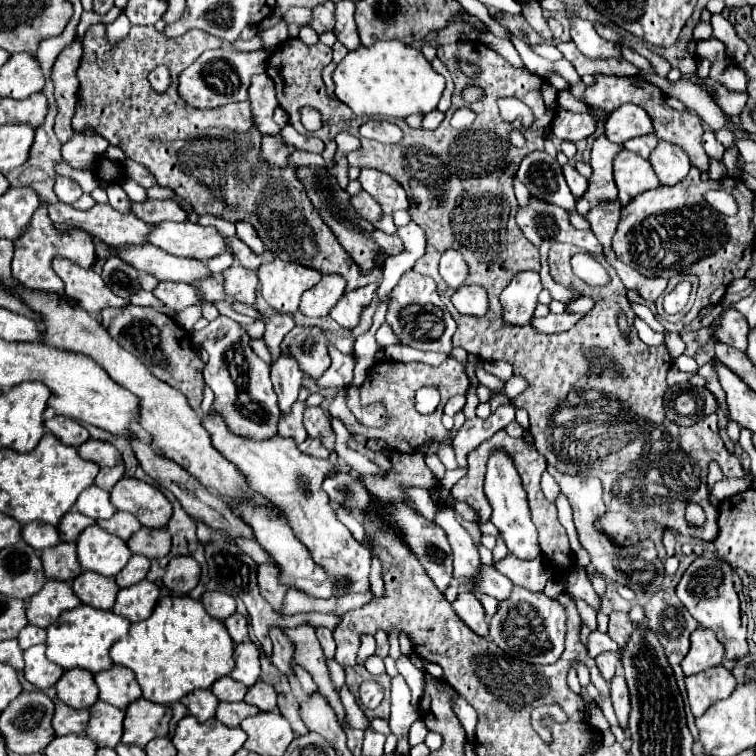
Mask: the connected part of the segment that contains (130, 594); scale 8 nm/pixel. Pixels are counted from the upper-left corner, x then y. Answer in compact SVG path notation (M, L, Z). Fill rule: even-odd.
M147 579L125 587L117 593L117 601L113 611L121 617L127 617L131 623L147 619L159 599L159 587Z

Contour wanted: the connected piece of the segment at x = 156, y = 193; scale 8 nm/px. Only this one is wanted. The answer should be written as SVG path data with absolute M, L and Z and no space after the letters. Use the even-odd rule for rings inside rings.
M155 185L151 189L147 189L149 199L171 199L173 197L173 189L171 187L163 187L163 185Z

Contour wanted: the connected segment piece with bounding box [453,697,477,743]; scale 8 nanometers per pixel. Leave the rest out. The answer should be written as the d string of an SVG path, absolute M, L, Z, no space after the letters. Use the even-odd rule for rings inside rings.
M457 697L453 701L453 709L455 709L455 713L457 713L457 717L459 717L465 733L467 733L467 739L473 743L473 739L475 739L475 725L477 725L477 713L475 713L475 709L463 697Z

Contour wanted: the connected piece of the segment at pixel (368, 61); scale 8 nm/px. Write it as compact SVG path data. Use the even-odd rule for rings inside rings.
M379 41L371 47L349 51L333 71L333 81L337 99L361 117L425 115L437 107L445 89L443 75L431 67L423 53L411 45L403 45L401 41Z

